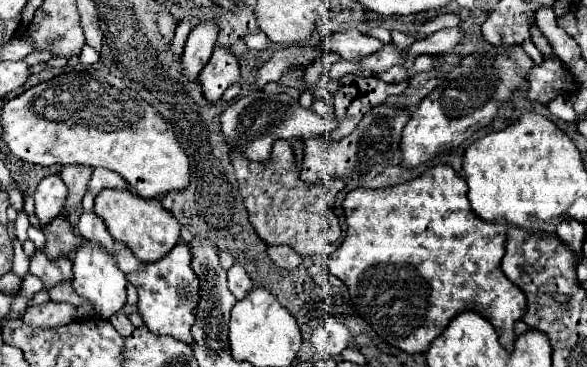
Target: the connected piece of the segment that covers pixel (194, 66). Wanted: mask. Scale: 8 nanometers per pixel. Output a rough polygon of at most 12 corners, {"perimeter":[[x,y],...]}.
{"perimeter":[[213,17],[191,29],[183,71],[197,79],[213,53],[219,27]]}

